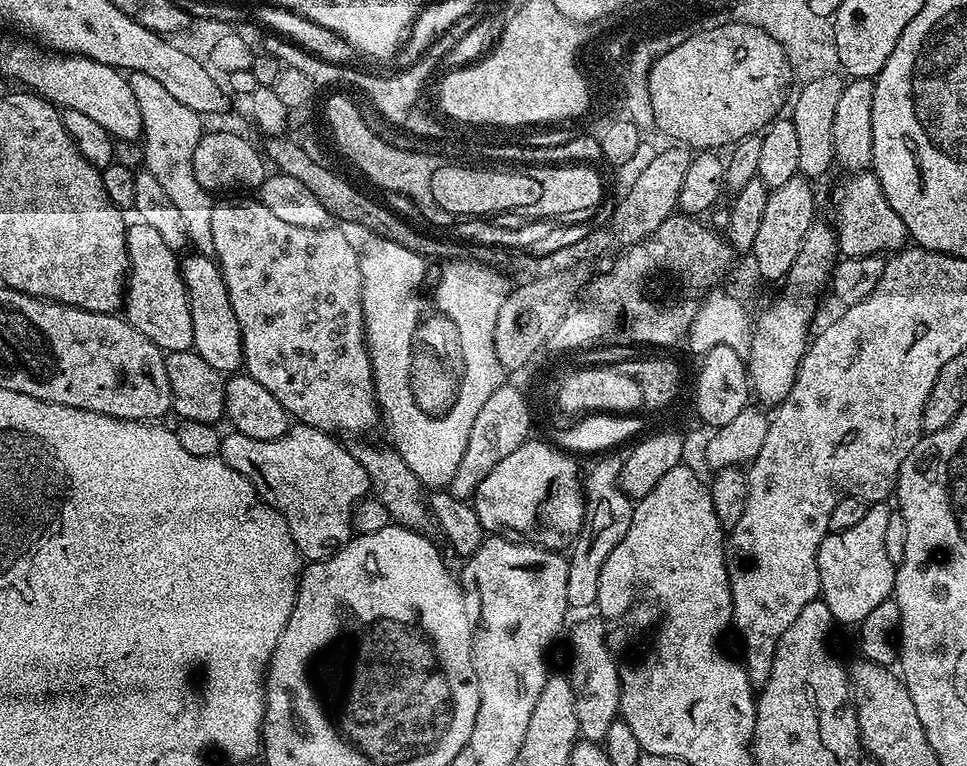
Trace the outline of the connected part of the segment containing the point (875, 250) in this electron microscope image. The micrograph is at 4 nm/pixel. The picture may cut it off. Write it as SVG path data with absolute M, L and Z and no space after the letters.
M870 170L851 173L836 192L834 231L841 257L879 256L902 248L908 235L905 223L882 194L878 178Z

